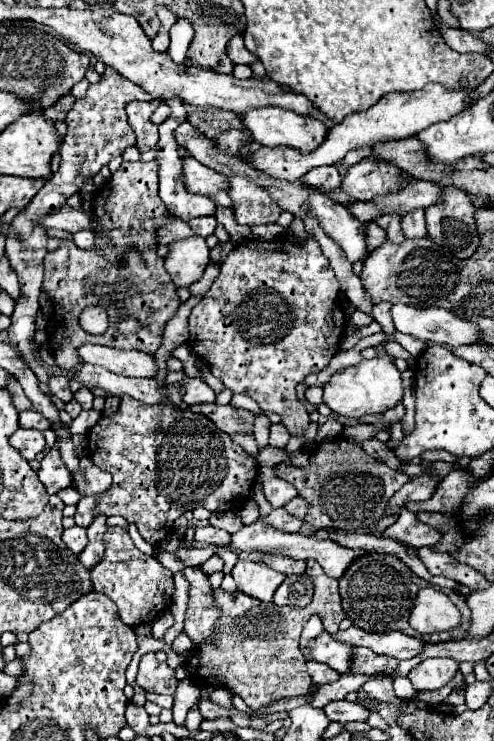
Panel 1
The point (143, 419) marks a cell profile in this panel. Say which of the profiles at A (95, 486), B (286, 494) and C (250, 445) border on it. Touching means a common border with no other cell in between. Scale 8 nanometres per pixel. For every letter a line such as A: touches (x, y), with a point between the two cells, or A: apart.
A: touches (102, 469)
B: touches (256, 475)
C: touches (242, 448)

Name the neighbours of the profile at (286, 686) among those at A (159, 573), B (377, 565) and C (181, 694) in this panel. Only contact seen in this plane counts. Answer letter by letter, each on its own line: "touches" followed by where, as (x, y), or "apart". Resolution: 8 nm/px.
A: apart
B: touches (340, 598)
C: touches (194, 681)

